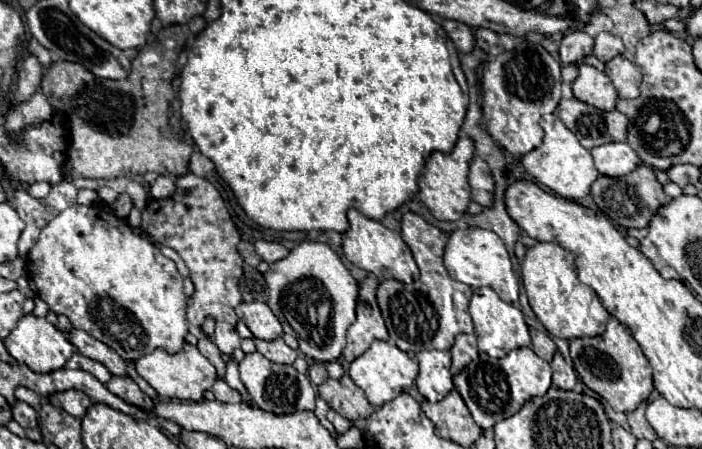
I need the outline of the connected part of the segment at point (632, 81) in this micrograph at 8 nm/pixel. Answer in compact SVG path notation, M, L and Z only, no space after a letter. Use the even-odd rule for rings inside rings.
M615 56L605 64L605 74L615 84L619 98L637 98L641 86L641 72L625 56Z

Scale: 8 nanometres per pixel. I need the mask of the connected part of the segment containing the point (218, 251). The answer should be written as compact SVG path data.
M191 172L179 176L173 198L151 200L143 208L141 226L163 246L171 246L185 260L195 284L193 296L187 298L187 320L191 326L203 324L205 318L215 320L215 344L223 354L231 356L233 350L241 346L241 338L235 332L239 322L235 306L241 302L237 282L243 274L243 258L237 252L237 244L241 240L239 230L235 228L219 190L209 180Z

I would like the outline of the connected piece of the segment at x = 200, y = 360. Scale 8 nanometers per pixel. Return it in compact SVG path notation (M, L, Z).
M185 344L185 348L177 354L167 354L165 350L157 348L153 354L141 356L135 360L137 374L149 382L151 388L161 398L179 398L179 400L203 400L205 392L213 388L217 380L217 370L215 366L197 350L197 346Z

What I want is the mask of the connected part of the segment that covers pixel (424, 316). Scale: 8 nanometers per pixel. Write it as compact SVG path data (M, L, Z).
M407 212L401 220L401 236L413 252L413 258L421 270L421 288L417 290L399 290L401 284L395 280L383 280L377 286L377 304L381 308L383 320L387 324L391 342L395 342L403 352L421 352L421 350L449 350L457 334L473 332L473 320L469 314L469 300L473 290L453 280L443 264L443 250L447 246L447 234L437 226L423 220L419 214Z

